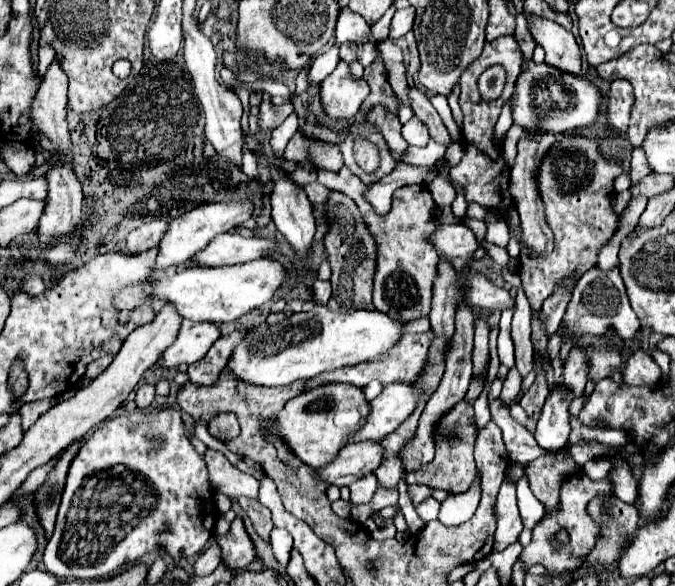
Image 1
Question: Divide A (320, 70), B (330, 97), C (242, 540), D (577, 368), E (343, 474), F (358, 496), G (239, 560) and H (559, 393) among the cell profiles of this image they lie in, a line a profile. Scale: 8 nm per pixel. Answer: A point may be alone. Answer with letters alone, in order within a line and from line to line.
A
B
C G
D
E
F
H

